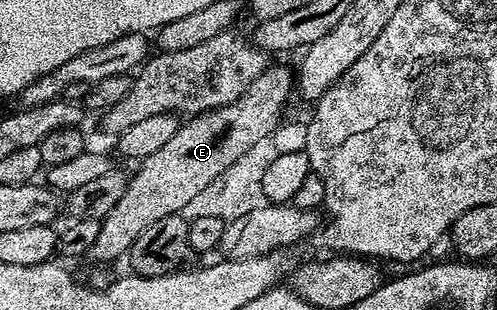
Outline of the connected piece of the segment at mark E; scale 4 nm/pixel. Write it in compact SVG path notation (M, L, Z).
M268 64L267 69L233 103L208 113L196 113L184 120L177 135L153 151L144 161L138 162L139 169L130 174L125 195L117 201L117 207L101 218L97 239L89 254L95 263L111 263L118 257L126 258L134 241L166 216L180 214L192 198L213 183L226 168L233 166L241 155L255 143L271 137L284 120L283 108L297 85L296 74L287 65Z

